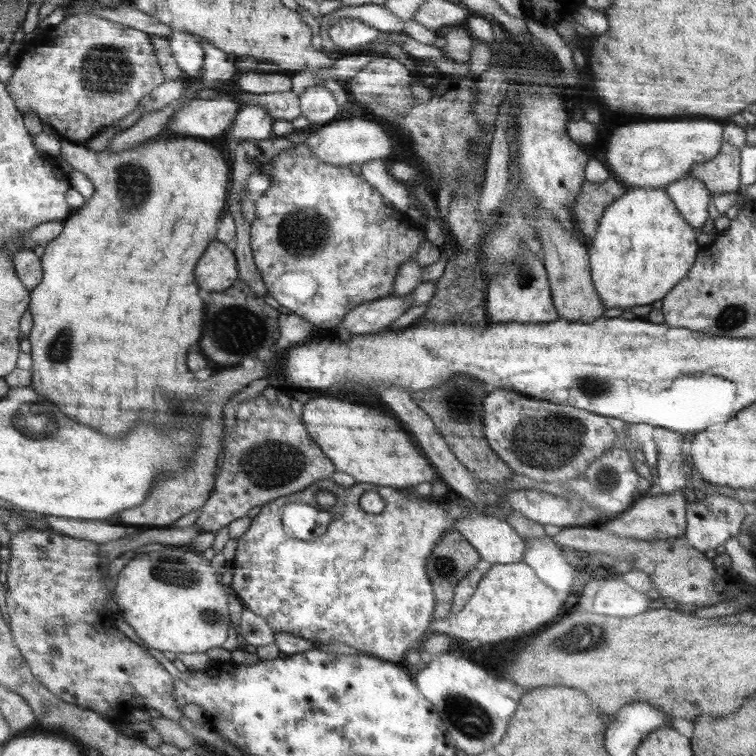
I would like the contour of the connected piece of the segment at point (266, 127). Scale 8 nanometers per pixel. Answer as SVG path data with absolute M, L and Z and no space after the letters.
M244 106L236 121L225 136L228 142L246 142L246 140L266 140L274 136L272 124L274 119L262 106Z

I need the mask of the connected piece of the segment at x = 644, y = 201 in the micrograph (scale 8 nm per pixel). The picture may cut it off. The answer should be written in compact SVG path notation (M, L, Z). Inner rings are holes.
M627 188L623 196L608 208L599 221L597 233L586 243L597 293L608 309L618 307L628 310L638 305L651 306L657 300L662 300L687 277L699 254L697 228L680 214L673 198L664 188L632 188Z

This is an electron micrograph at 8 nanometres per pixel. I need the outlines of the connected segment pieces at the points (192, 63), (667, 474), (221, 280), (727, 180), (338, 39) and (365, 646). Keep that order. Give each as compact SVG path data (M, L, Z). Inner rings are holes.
M172 29L169 43L172 56L174 56L176 64L184 72L184 75L190 81L200 78L205 52L196 35Z
M654 427L653 439L658 449L657 469L660 485L654 485L653 492L659 494L681 491L693 484L683 467L684 435L667 428Z
M212 242L212 250L208 250L208 258L200 262L200 286L208 292L224 292L231 288L238 279L238 269L236 269L236 257L231 247L220 242Z
M724 141L716 157L692 165L690 175L702 180L714 194L737 192L741 186L740 151Z
M342 17L328 29L328 34L338 48L350 49L376 41L381 32L358 19Z
M331 478L316 481L299 493L275 498L252 516L248 530L229 549L232 562L229 571L233 574L229 587L236 592L243 606L261 616L274 632L288 632L320 644L344 642L364 654L376 654L376 658L400 662L409 650L420 651L421 642L426 634L430 634L428 626L432 626L434 620L432 611L436 597L426 575L426 560L432 556L439 538L452 529L451 525L455 528L455 520L461 512L460 508L449 506L446 509L434 502L410 500L410 496L404 496L394 487L368 483L345 487ZM320 490L329 490L337 498L337 503L329 508L334 520L324 536L312 542L299 541L281 524L282 506L299 500L322 508L314 497ZM370 490L378 492L385 501L385 507L379 514L366 513L359 506L360 496Z

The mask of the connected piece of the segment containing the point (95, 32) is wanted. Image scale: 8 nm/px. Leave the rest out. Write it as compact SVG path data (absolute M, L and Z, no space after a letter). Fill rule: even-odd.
M87 12L65 15L58 25L45 32L38 31L25 49L15 54L13 63L14 76L5 87L18 110L23 115L34 112L43 126L49 126L64 140L78 144L88 144L105 127L114 127L147 94L164 83L163 70L148 34Z

